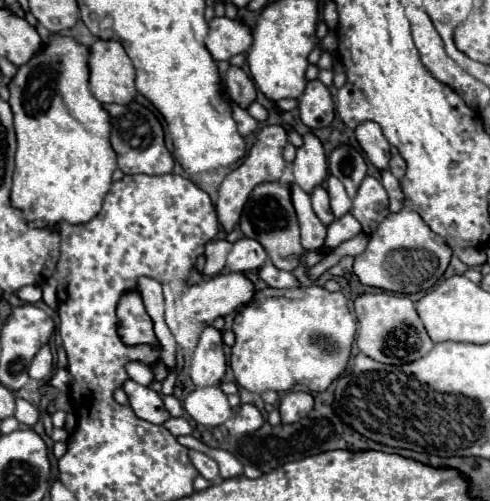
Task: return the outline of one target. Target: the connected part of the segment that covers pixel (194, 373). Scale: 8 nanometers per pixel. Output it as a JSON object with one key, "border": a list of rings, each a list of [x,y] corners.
{"border":[[[207,326],[199,338],[193,354],[189,376],[195,386],[219,384],[227,370],[227,358],[223,352],[223,336],[215,326]]]}

